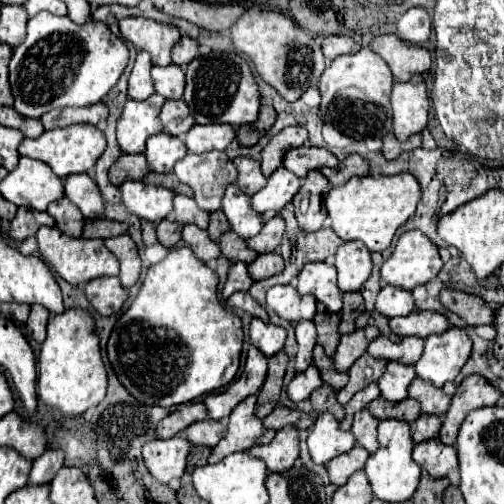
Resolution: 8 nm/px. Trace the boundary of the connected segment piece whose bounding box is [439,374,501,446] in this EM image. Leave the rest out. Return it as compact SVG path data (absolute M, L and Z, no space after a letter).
M471 374L467 378L463 378L463 382L459 384L459 388L451 400L451 406L443 418L443 428L441 428L439 440L447 446L453 446L457 442L457 434L459 434L459 426L463 424L463 418L475 408L495 406L499 398L501 398L501 390L497 390L493 384L489 384L489 380L485 376Z

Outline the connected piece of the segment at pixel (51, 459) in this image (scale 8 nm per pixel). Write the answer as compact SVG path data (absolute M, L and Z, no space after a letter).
M45 450L39 458L33 460L29 482L49 484L61 466L63 466L63 450Z

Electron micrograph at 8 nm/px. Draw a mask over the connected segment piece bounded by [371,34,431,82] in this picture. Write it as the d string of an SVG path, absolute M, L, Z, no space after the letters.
M395 34L377 36L371 44L371 50L383 56L397 82L407 82L413 74L423 74L431 66L431 56L427 48L407 44Z

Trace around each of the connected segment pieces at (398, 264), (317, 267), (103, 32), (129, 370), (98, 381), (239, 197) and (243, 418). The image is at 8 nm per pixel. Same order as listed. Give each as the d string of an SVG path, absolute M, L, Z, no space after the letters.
M409 230L399 236L393 254L381 266L381 280L383 284L413 290L433 280L441 266L439 248L419 230Z
M307 262L297 278L299 294L313 294L331 312L341 310L341 290L337 286L337 270L327 262Z
M39 12L27 22L27 38L21 46L13 48L13 58L9 64L9 82L15 96L13 108L27 118L41 118L53 108L65 106L91 106L103 100L107 92L117 84L129 62L129 50L123 38L115 36L103 22L87 20L85 24L75 24L69 16L53 16L51 12Z
M189 246L171 248L159 264L147 270L137 298L117 320L107 344L107 354L119 382L139 402L147 402L149 406L175 406L219 390L235 378L243 350L243 326L241 318L225 310L217 300L217 282L219 276Z
M65 308L61 314L53 314L39 354L39 398L67 416L79 416L89 406L99 404L105 398L105 390L107 370L101 360L99 336L95 332L95 318L91 312L83 308Z
M231 184L223 198L223 212L231 222L231 230L239 238L253 238L263 228L263 216L257 214L251 206L251 196L239 190L237 184Z
M257 396L245 398L229 416L229 428L225 438L213 448L209 462L215 464L233 452L247 452L251 446L261 444L265 438L263 422L255 416Z

